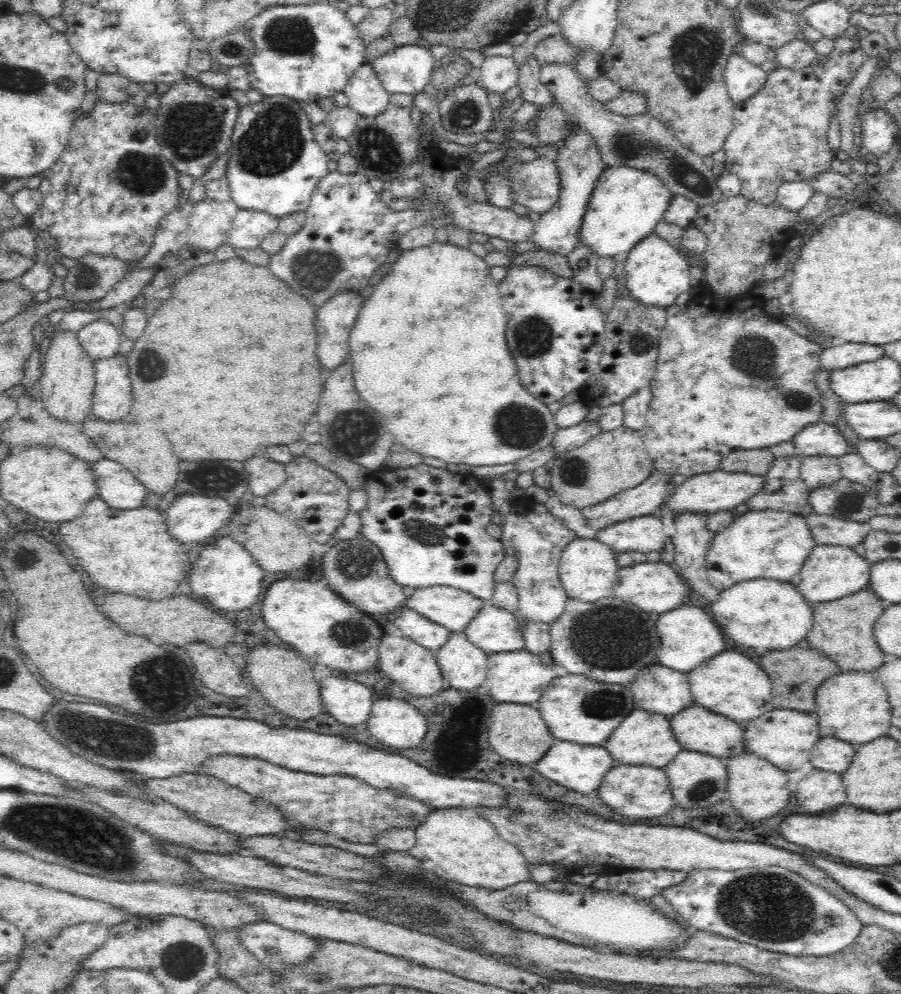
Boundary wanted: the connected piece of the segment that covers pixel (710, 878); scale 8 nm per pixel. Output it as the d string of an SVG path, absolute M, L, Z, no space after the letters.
M778 866L734 872L693 870L685 881L664 889L661 895L690 922L692 930L715 932L790 956L828 957L841 952L863 927L838 898Z

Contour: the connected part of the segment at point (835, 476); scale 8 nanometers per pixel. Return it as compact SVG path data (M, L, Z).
M800 457L800 474L810 490L832 486L843 478L837 457Z

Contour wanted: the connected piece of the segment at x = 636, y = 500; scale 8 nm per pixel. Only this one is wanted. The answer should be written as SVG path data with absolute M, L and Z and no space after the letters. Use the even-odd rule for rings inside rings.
M653 471L653 473L642 482L640 486L636 486L624 492L620 492L605 502L584 508L581 511L582 517L586 520L587 526L590 529L598 532L606 527L616 526L620 522L628 522L634 518L642 518L644 516L652 515L652 513L659 508L664 502L667 502L667 497L675 490L672 485L670 475Z

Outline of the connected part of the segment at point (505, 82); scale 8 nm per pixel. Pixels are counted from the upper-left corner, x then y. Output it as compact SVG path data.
M489 56L481 66L482 77L488 91L503 93L518 85L519 69L512 57Z

